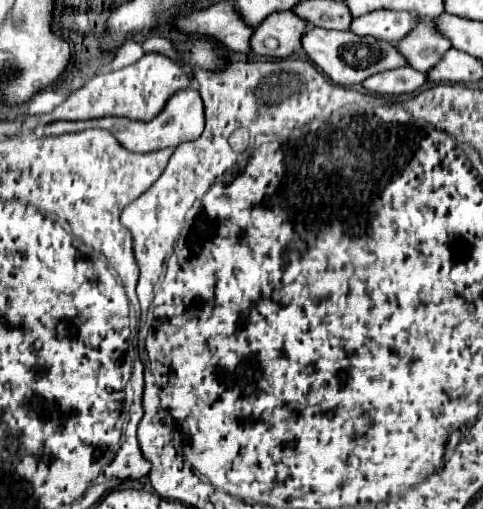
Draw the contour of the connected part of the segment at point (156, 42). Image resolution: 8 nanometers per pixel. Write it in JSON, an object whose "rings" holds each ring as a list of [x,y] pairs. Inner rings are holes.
{"rings":[[[152,36],[152,38],[144,40],[142,46],[144,46],[146,52],[160,52],[160,54],[170,56],[170,58],[174,58],[176,62],[180,62],[180,56],[178,56],[178,52],[174,50],[174,46],[170,44],[170,40],[166,40],[166,38],[162,38],[162,36]]]}

